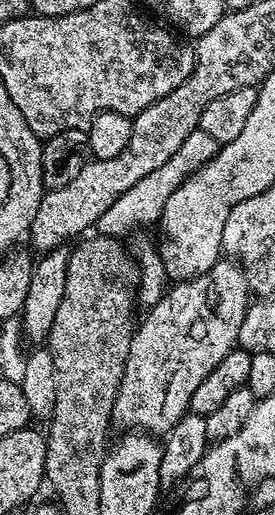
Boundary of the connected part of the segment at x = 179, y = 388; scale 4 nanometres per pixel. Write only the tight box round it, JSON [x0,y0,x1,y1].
[112,258,250,434]

